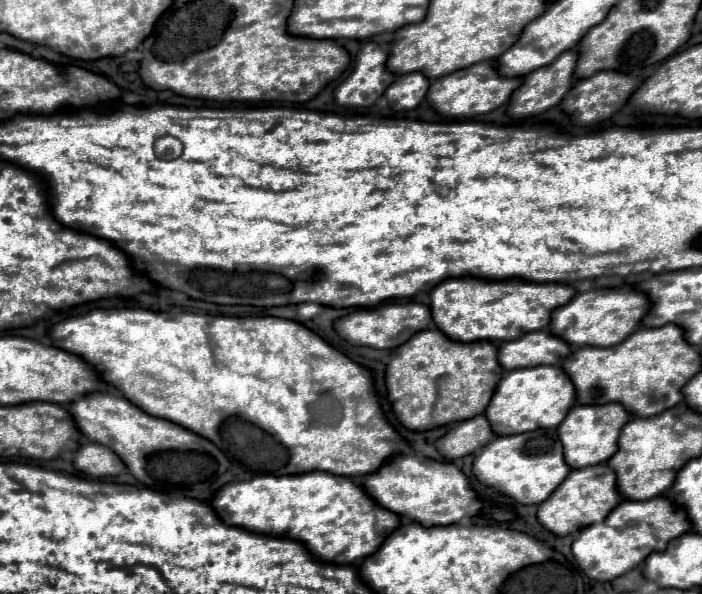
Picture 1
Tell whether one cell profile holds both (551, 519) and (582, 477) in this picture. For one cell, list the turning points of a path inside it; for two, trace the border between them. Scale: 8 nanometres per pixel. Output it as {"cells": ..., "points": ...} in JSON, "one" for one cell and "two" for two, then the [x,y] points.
{"cells":"one","points":[[546,517],[554,499]]}

